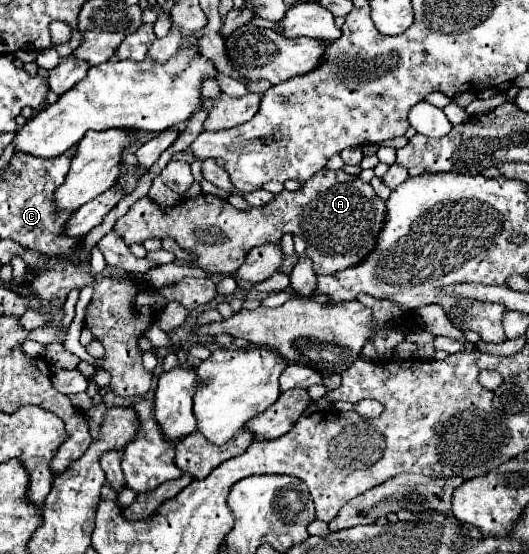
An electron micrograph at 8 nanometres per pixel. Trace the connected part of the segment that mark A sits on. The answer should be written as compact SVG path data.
M321 169L313 179L307 179L299 191L281 191L273 197L273 203L247 211L239 211L227 199L205 193L193 199L189 197L189 201L181 201L173 209L161 209L149 197L143 197L115 223L113 231L121 235L127 245L143 243L149 237L173 237L181 249L195 255L193 265L221 275L235 273L253 247L279 243L283 233L291 233L305 239L305 255L311 259L313 271L317 275L333 275L361 263L361 259L373 251L383 223L385 201L369 183L363 183L343 169Z

